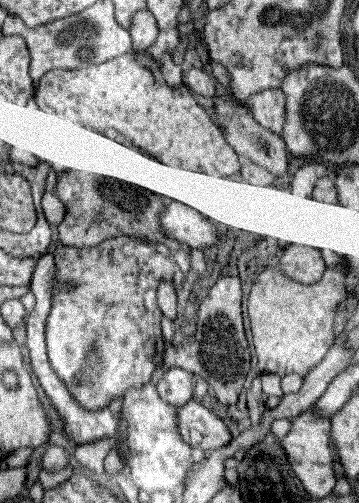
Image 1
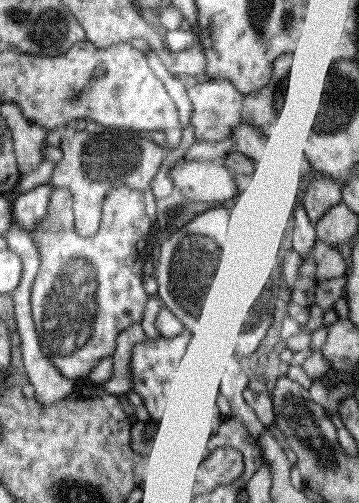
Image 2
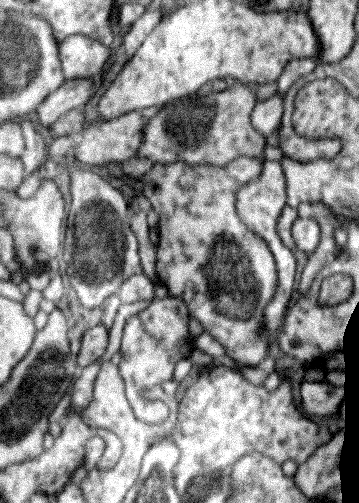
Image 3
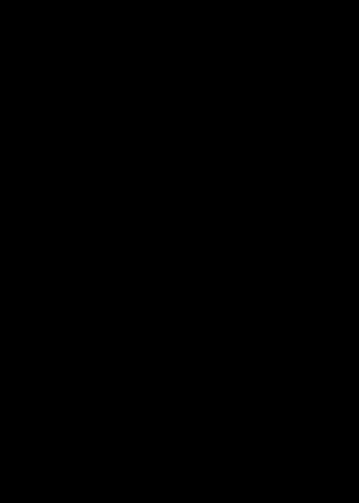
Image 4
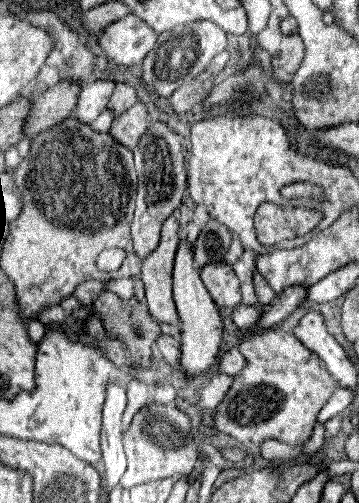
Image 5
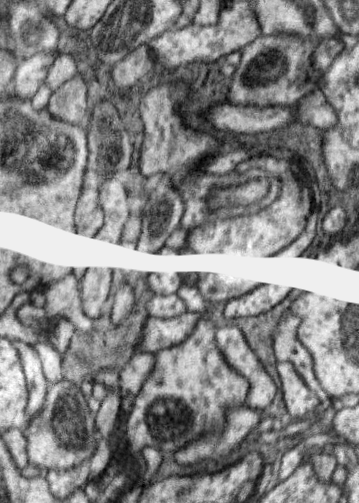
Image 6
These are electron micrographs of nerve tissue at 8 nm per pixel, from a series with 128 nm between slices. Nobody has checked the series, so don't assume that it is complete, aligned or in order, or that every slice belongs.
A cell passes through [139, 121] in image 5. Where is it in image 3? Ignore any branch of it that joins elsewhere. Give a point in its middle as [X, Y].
[5, 174]

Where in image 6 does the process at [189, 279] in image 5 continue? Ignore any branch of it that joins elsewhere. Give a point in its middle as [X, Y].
[123, 302]

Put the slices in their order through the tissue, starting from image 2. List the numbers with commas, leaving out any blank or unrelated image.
2, 3, 1, 6, 5

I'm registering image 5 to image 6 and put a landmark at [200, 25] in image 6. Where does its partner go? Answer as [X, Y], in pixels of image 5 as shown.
[242, 56]

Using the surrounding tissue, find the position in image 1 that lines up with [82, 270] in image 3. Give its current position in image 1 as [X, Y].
[233, 371]

